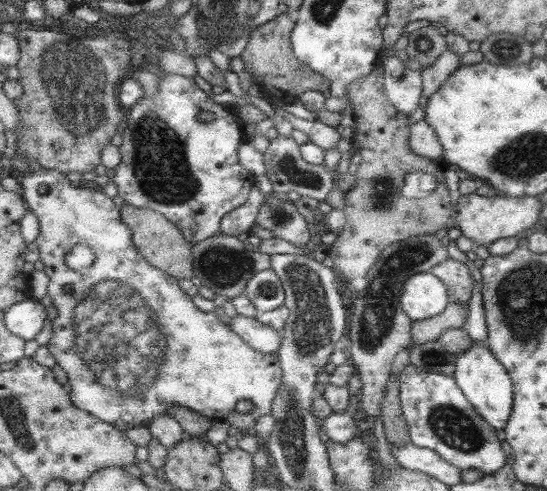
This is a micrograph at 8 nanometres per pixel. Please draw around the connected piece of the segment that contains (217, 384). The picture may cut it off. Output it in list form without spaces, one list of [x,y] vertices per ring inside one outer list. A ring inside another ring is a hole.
[[[43,169],[39,172],[32,172],[23,178],[18,188],[21,189],[21,193],[28,203],[28,210],[34,212],[40,220],[41,234],[37,237],[36,244],[39,248],[39,259],[44,264],[43,270],[50,278],[48,295],[52,299],[52,305],[58,314],[57,318],[52,321],[53,333],[47,345],[56,358],[59,367],[68,376],[67,387],[75,406],[88,411],[91,415],[96,415],[104,422],[115,424],[115,422],[122,420],[135,424],[135,427],[149,426],[157,418],[165,417],[167,411],[175,406],[189,408],[211,421],[213,419],[225,419],[231,427],[242,429],[241,433],[246,433],[247,428],[255,427],[260,417],[271,414],[273,401],[277,399],[277,393],[283,387],[283,369],[278,355],[255,350],[240,334],[237,334],[237,331],[231,325],[221,322],[219,315],[216,315],[213,311],[208,313],[199,310],[193,304],[192,296],[189,296],[179,286],[179,279],[153,266],[136,247],[136,243],[133,242],[133,231],[124,223],[122,208],[115,205],[113,197],[107,196],[100,188],[94,186],[77,186],[71,180],[67,180],[65,175],[59,170]],[[77,244],[87,244],[96,256],[91,267],[87,270],[69,269],[67,262],[65,262],[67,252]],[[239,400],[249,400],[255,406],[255,409],[251,413],[247,413],[247,415],[239,414],[237,412]]]

